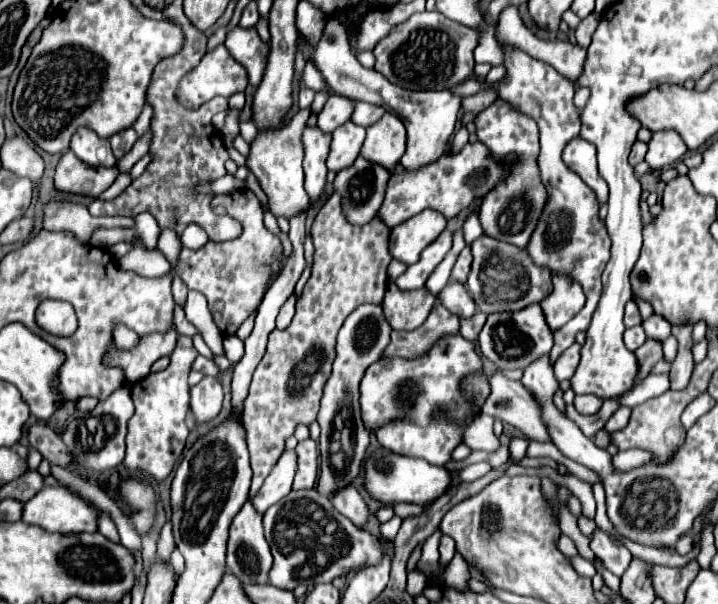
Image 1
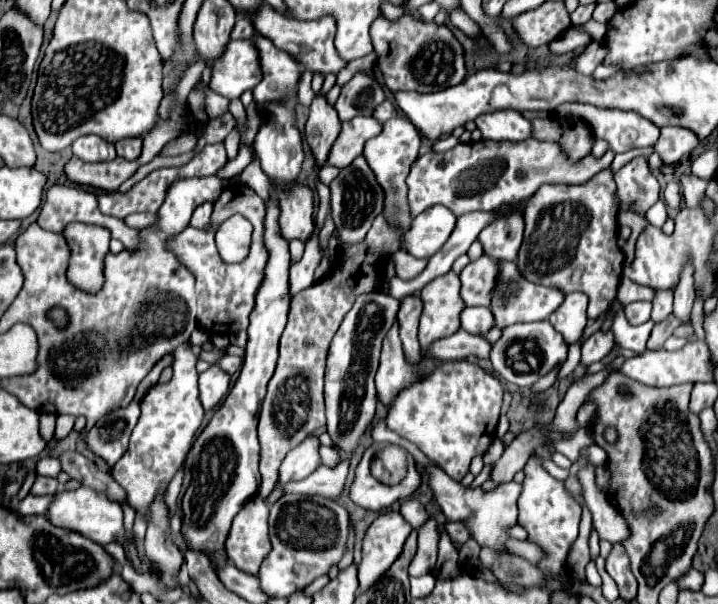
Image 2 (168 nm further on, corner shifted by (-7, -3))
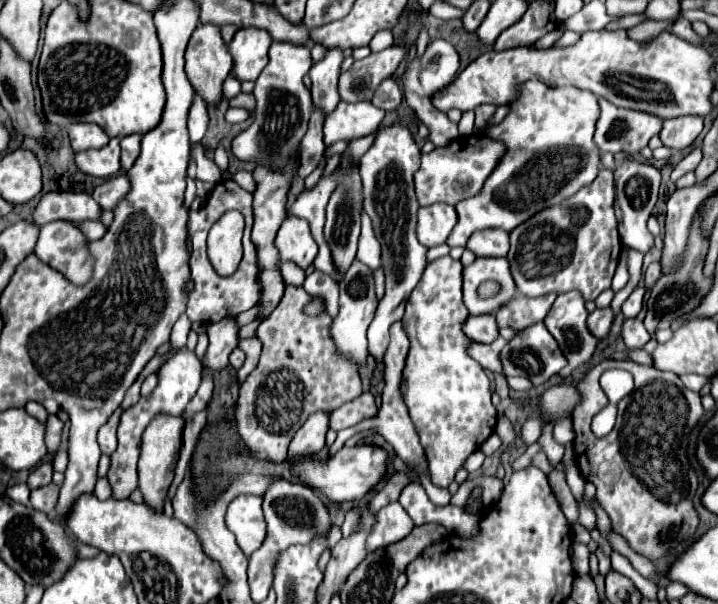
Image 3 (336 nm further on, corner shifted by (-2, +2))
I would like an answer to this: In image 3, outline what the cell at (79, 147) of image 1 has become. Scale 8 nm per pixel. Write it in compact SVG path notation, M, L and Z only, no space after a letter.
M72 124L70 126L70 144L72 144L74 152L102 148L108 144L108 140L110 138L96 124Z

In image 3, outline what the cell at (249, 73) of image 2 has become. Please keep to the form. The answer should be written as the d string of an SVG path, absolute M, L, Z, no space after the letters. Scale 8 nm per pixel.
M240 28L234 34L232 42L228 44L228 50L234 58L232 76L240 82L256 80L268 62L268 46L270 44L272 44L272 38L266 30Z

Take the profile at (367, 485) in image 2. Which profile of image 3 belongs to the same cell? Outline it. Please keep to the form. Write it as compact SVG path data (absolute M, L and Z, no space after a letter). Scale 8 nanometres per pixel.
M354 446L342 448L336 456L326 460L300 460L300 478L314 490L322 490L332 502L360 502L364 500L388 474L388 452L378 446Z

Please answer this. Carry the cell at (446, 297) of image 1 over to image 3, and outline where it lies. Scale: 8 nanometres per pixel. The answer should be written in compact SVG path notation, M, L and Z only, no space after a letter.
M482 314L482 316L468 316L462 324L464 334L474 340L474 342L484 342L490 344L492 340L498 338L498 326L492 314Z

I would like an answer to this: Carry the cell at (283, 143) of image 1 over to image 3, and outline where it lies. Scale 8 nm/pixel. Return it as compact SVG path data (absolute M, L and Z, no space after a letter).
M288 216L282 222L276 236L276 248L282 260L292 260L302 268L308 268L318 252L308 222L298 216Z

